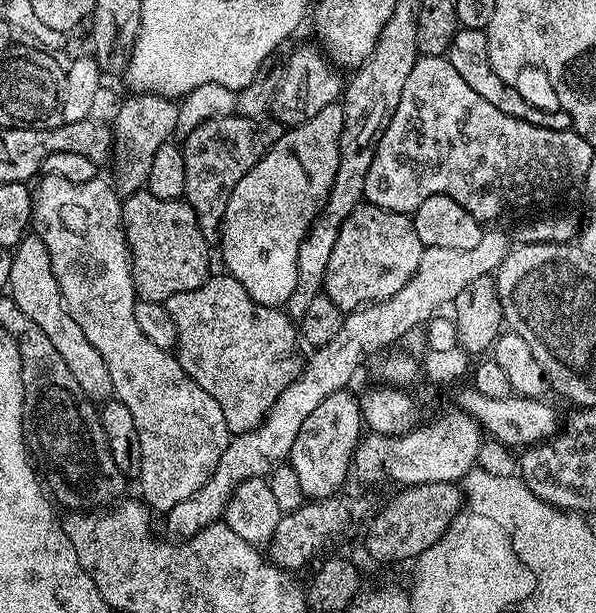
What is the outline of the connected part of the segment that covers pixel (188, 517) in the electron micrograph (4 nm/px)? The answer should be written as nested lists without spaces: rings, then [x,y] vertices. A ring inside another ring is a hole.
[[[484,231],[481,242],[473,246],[473,250],[448,250],[446,246],[424,248],[421,262],[417,262],[417,270],[397,294],[387,300],[376,300],[344,315],[341,330],[333,334],[329,342],[318,345],[310,357],[306,357],[303,370],[294,382],[287,387],[273,402],[267,416],[253,430],[240,436],[232,436],[227,443],[225,454],[221,454],[221,462],[213,470],[213,474],[185,502],[177,502],[165,513],[167,528],[175,538],[196,536],[205,526],[216,523],[224,515],[226,506],[235,488],[247,479],[270,477],[271,471],[290,457],[293,442],[297,442],[297,434],[305,418],[329,398],[329,394],[342,392],[355,376],[355,371],[370,358],[374,352],[390,349],[406,332],[415,327],[426,325],[443,307],[454,305],[457,294],[473,282],[473,278],[491,276],[509,251],[507,236],[503,232]]]

